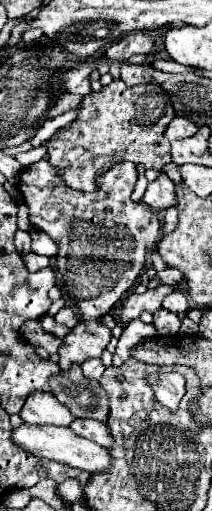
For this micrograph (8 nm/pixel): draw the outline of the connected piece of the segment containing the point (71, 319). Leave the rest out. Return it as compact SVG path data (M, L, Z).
M66 306L66 308L62 308L56 316L54 316L60 324L64 324L64 326L68 326L68 328L74 328L76 324L78 324L78 316L76 316L76 312L74 312L74 308L70 308L70 306Z

